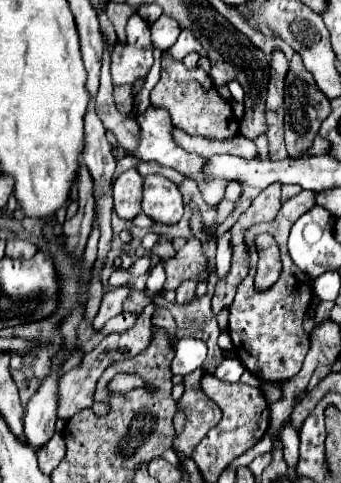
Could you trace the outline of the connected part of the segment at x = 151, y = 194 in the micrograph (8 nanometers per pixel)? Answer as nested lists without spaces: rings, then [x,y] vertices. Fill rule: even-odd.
[[[161,175],[145,177],[143,213],[155,223],[179,223],[179,219],[183,217],[183,195],[179,187]]]

